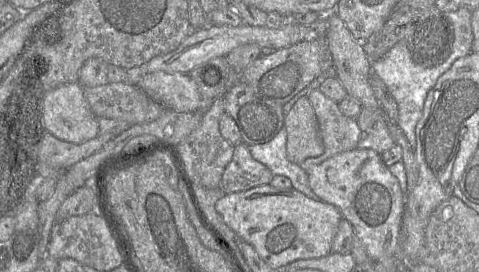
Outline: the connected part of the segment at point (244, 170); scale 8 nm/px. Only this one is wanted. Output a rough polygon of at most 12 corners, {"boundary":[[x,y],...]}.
{"boundary":[[234,146],[222,174],[224,194],[270,184],[269,168],[248,146]]}

